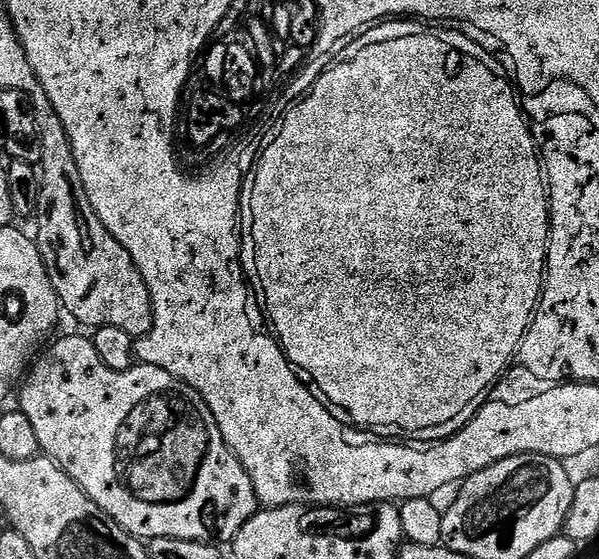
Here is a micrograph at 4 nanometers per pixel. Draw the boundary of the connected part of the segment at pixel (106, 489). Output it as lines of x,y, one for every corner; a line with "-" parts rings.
88,335
65,336
62,340
56,340
54,339
34,359
19,388
19,393
21,392
19,410
23,414
27,414
27,419
31,421
35,435
39,438
42,453
54,460
89,495
91,502
95,502
95,506
99,506
99,510
106,512
124,532
130,532
142,542
148,542
155,538
183,538
184,540
206,542
233,541
241,527
259,511
257,495
255,486
251,486
251,478
247,474
247,470
243,470
239,458
235,458
235,454
227,446
227,442
215,422
215,414
211,414
207,402
203,402
201,395
179,378
167,374
167,370
159,370
159,366
138,362
122,372
111,370
111,366
105,365
103,358
99,358
93,341

